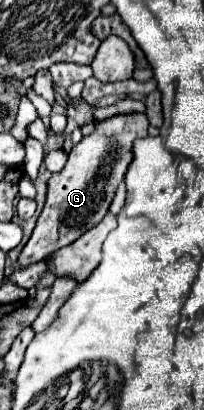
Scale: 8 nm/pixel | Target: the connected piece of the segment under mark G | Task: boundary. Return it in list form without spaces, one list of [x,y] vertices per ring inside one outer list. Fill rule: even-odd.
[[[144,114],[112,116],[108,120],[96,122],[94,132],[84,136],[68,154],[68,162],[62,172],[48,180],[48,194],[42,214],[38,216],[36,228],[26,242],[18,264],[22,268],[46,260],[50,254],[66,244],[78,240],[84,232],[94,228],[108,212],[118,184],[124,180],[128,166],[134,160],[132,142],[136,138],[148,136],[148,118]]]

